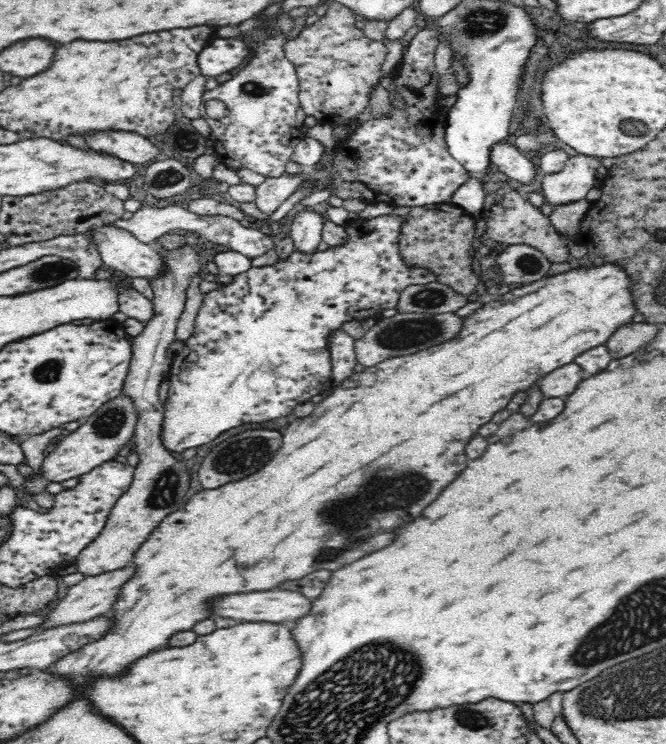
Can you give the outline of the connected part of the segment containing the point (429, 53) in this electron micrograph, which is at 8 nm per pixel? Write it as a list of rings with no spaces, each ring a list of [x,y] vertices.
[[[439,27],[420,28],[416,36],[412,38],[410,46],[406,48],[406,54],[401,58],[396,74],[394,74],[394,86],[396,92],[404,98],[404,108],[392,108],[388,116],[374,120],[367,120],[357,126],[352,132],[337,143],[334,150],[334,164],[328,168],[309,168],[306,170],[306,178],[316,186],[316,190],[332,188],[332,194],[346,199],[362,199],[366,204],[372,202],[386,202],[386,204],[408,207],[423,207],[433,204],[446,203],[448,196],[468,177],[468,171],[449,153],[445,132],[447,130],[448,113],[442,114],[438,108],[440,94],[440,74],[436,70],[434,54],[440,45]]]

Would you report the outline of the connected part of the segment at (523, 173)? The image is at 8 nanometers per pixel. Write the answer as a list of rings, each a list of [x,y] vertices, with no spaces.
[[[500,143],[492,152],[491,163],[508,178],[520,184],[534,184],[536,168],[527,153],[520,152],[515,145]]]

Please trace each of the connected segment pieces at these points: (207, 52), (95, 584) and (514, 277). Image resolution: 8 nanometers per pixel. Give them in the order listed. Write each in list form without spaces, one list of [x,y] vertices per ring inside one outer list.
[[[216,38],[200,52],[198,64],[202,75],[216,77],[238,68],[244,62],[244,56],[248,56],[248,48],[244,48],[244,42]]]
[[[132,563],[124,568],[116,568],[110,572],[96,574],[96,576],[85,576],[78,584],[69,588],[68,594],[46,615],[47,619],[37,627],[42,630],[60,624],[90,620],[94,616],[109,613],[122,599],[124,587],[134,578],[136,572],[138,572],[138,565]]]
[[[526,244],[508,245],[492,263],[500,266],[504,284],[532,284],[548,274],[550,261]]]

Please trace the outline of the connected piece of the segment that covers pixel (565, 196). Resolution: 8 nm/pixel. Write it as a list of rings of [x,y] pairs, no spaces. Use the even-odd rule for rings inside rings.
[[[576,154],[569,157],[560,172],[546,174],[542,180],[543,198],[552,208],[568,206],[570,203],[578,203],[586,198],[588,190],[596,184],[596,169],[601,164],[600,159],[588,158],[588,156]]]

